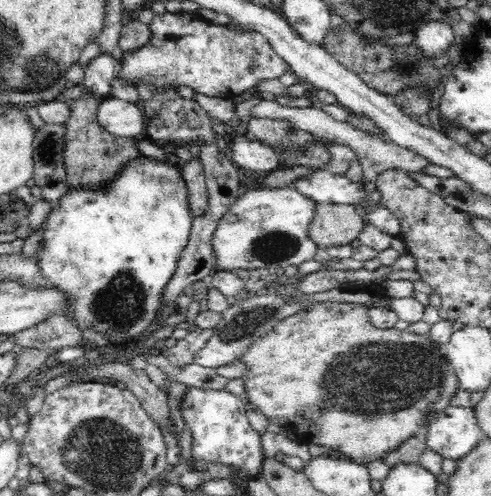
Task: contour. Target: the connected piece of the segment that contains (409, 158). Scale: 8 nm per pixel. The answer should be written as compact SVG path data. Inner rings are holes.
M262 99L258 104L256 104L248 113L250 118L254 119L282 119L288 120L294 123L299 129L308 131L314 136L321 138L323 140L330 140L336 144L341 144L342 146L349 146L354 150L357 156L357 162L362 165L364 173L364 184L370 182L375 183L380 176L382 171L389 169L403 169L408 172L418 172L424 170L428 165L432 165L431 161L411 150L402 148L391 140L378 139L374 135L368 135L368 132L362 131L354 127L348 120L341 122L335 120L326 113L321 108L318 107L286 107L280 105L275 100L264 100Z

